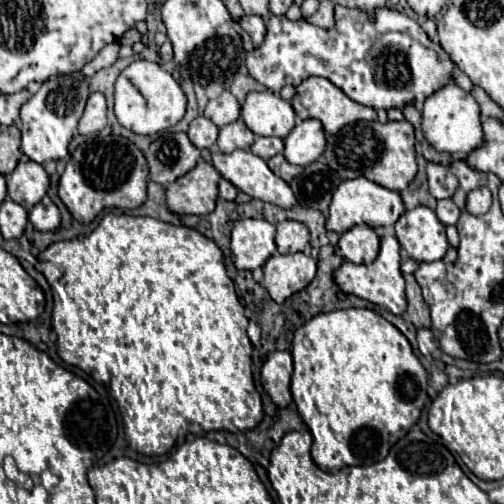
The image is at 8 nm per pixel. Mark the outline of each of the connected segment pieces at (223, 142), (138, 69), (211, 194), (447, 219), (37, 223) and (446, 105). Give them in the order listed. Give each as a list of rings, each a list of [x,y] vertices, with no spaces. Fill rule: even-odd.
[[[237,119],[235,123],[229,123],[219,129],[217,145],[223,153],[233,153],[235,149],[247,149],[253,143],[253,139],[253,131],[241,119]]]
[[[137,59],[133,61],[115,83],[115,115],[119,123],[137,133],[137,135],[155,135],[157,131],[165,131],[177,125],[187,109],[187,97],[175,77],[161,69],[159,63]]]
[[[203,159],[187,175],[179,177],[167,187],[167,207],[173,213],[207,215],[215,209],[217,183],[221,175],[211,163]]]
[[[443,199],[443,201],[437,203],[435,213],[437,213],[437,217],[439,217],[439,221],[443,225],[455,225],[461,211],[459,211],[459,207],[451,199]]]
[[[37,203],[31,211],[29,211],[29,221],[33,223],[33,227],[37,231],[55,231],[61,223],[61,215],[55,203],[49,203],[47,207],[43,203]]]
[[[449,83],[427,97],[423,105],[423,135],[437,149],[447,153],[469,153],[483,143],[483,131],[479,121],[479,105],[471,93],[463,91],[455,83]]]

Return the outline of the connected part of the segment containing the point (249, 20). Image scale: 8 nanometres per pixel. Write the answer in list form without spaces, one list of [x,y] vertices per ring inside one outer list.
[[[243,15],[239,19],[239,25],[251,35],[255,47],[263,41],[263,37],[265,37],[265,23],[263,23],[263,19],[259,15]]]

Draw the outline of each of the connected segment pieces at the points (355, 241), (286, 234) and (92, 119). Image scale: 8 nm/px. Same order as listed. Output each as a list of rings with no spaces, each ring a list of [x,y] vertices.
[[[355,225],[341,235],[335,253],[351,263],[373,263],[379,255],[379,247],[379,235],[373,227]]]
[[[283,221],[277,225],[277,251],[279,253],[297,253],[309,249],[309,229],[299,221]]]
[[[91,93],[85,113],[79,119],[79,133],[81,135],[91,135],[99,133],[107,125],[107,103],[103,93]]]

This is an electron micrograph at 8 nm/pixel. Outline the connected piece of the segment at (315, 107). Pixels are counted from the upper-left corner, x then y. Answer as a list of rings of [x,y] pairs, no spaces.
[[[309,77],[309,79],[305,79],[295,89],[295,97],[291,99],[291,105],[293,105],[295,115],[299,119],[319,119],[327,133],[335,133],[341,127],[345,127],[349,123],[355,123],[355,121],[361,121],[361,119],[363,121],[375,121],[377,119],[375,109],[369,109],[365,105],[355,103],[339,87],[335,87],[329,79],[323,79],[323,77]]]

